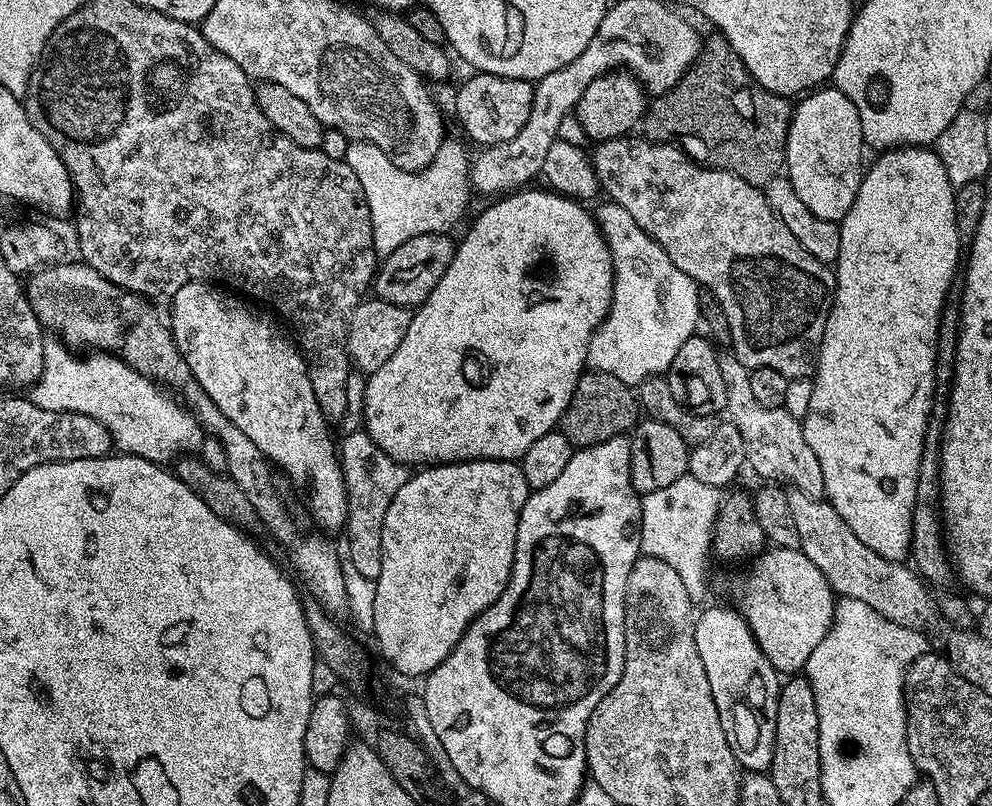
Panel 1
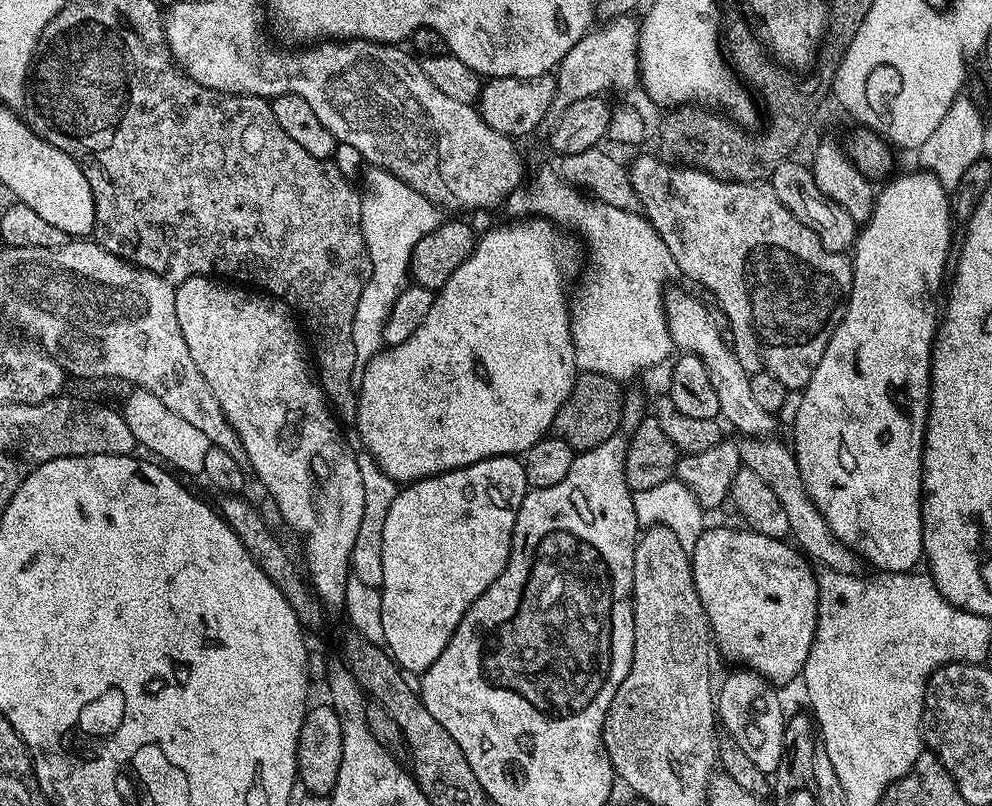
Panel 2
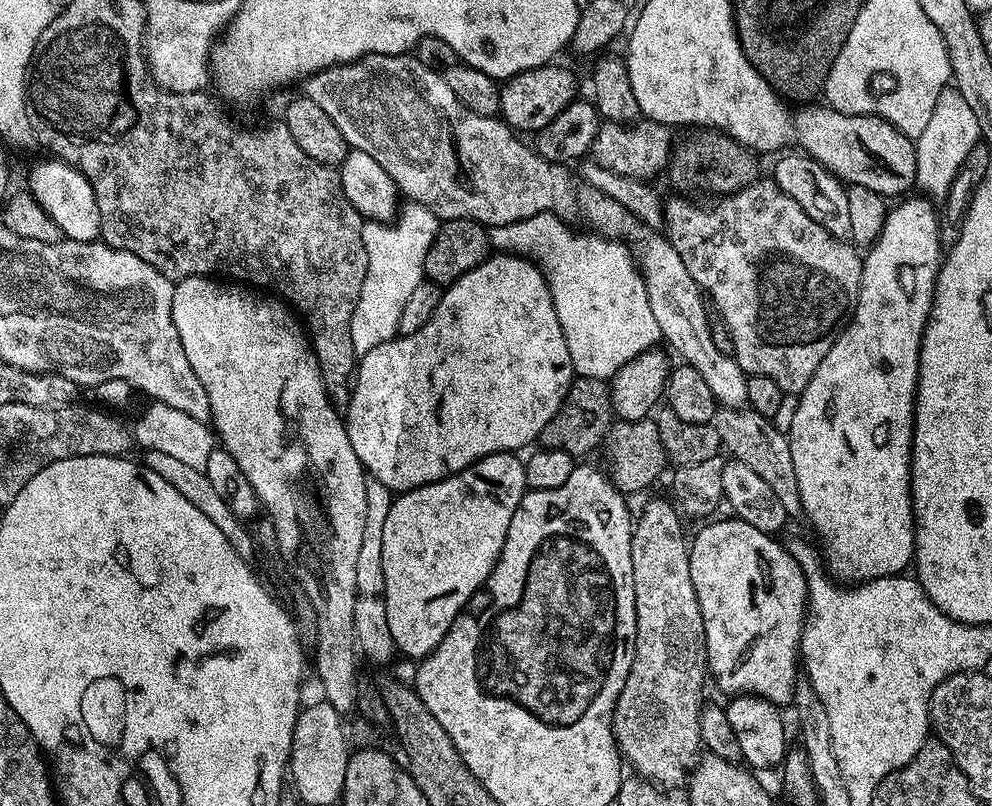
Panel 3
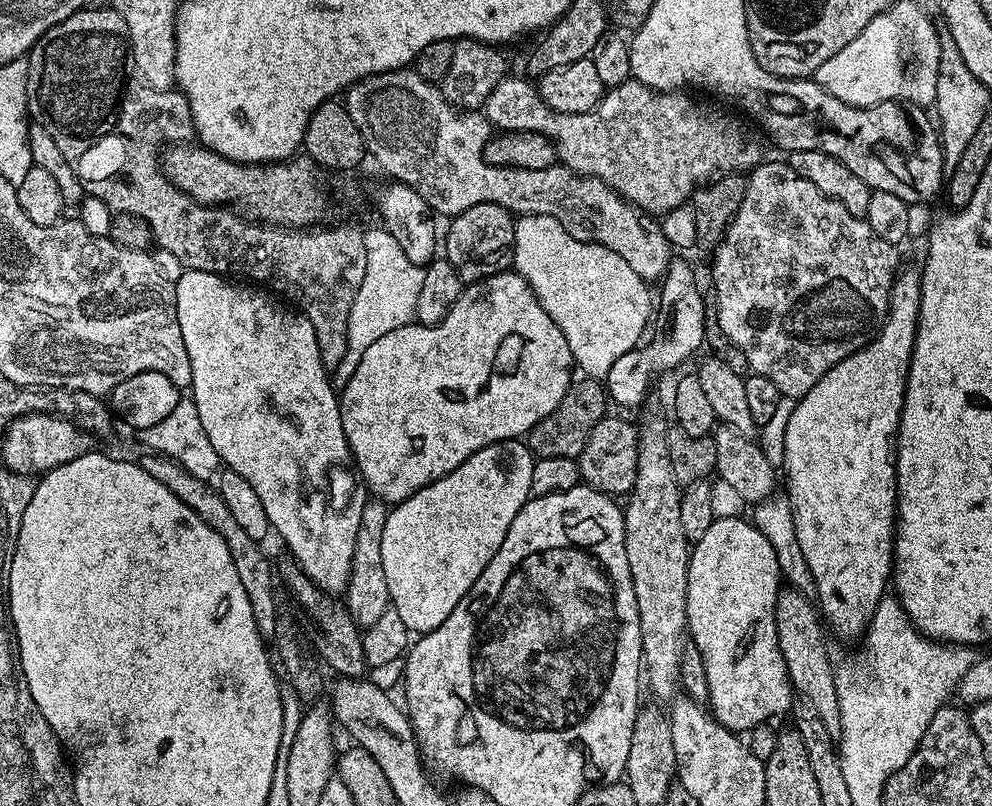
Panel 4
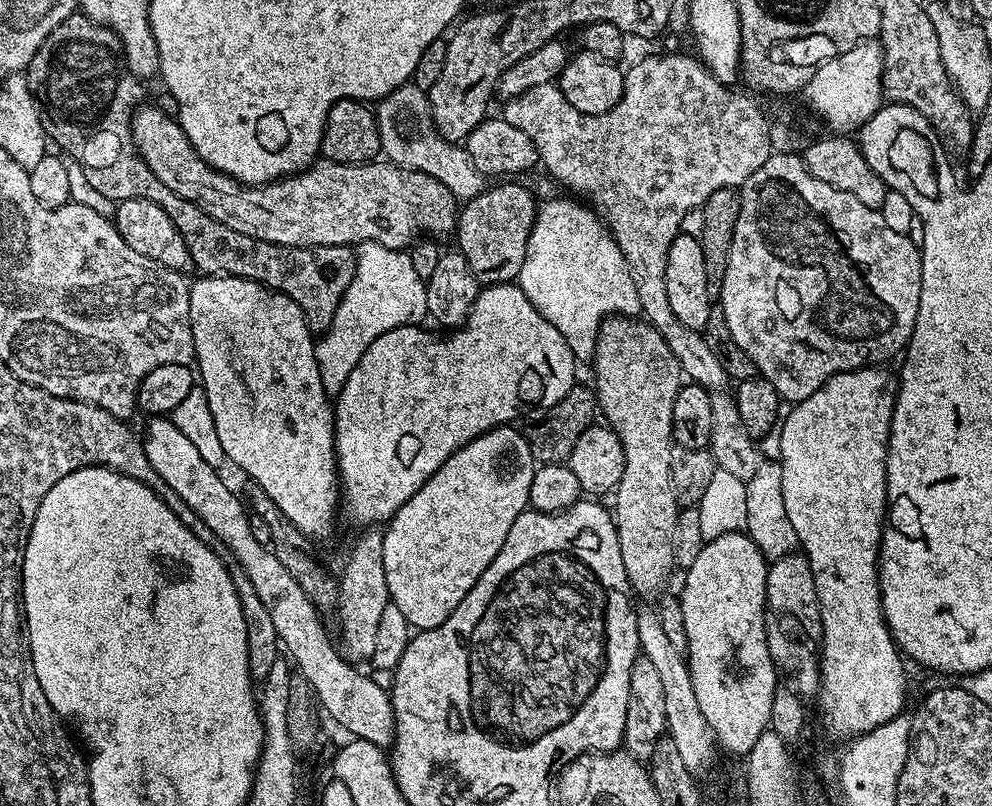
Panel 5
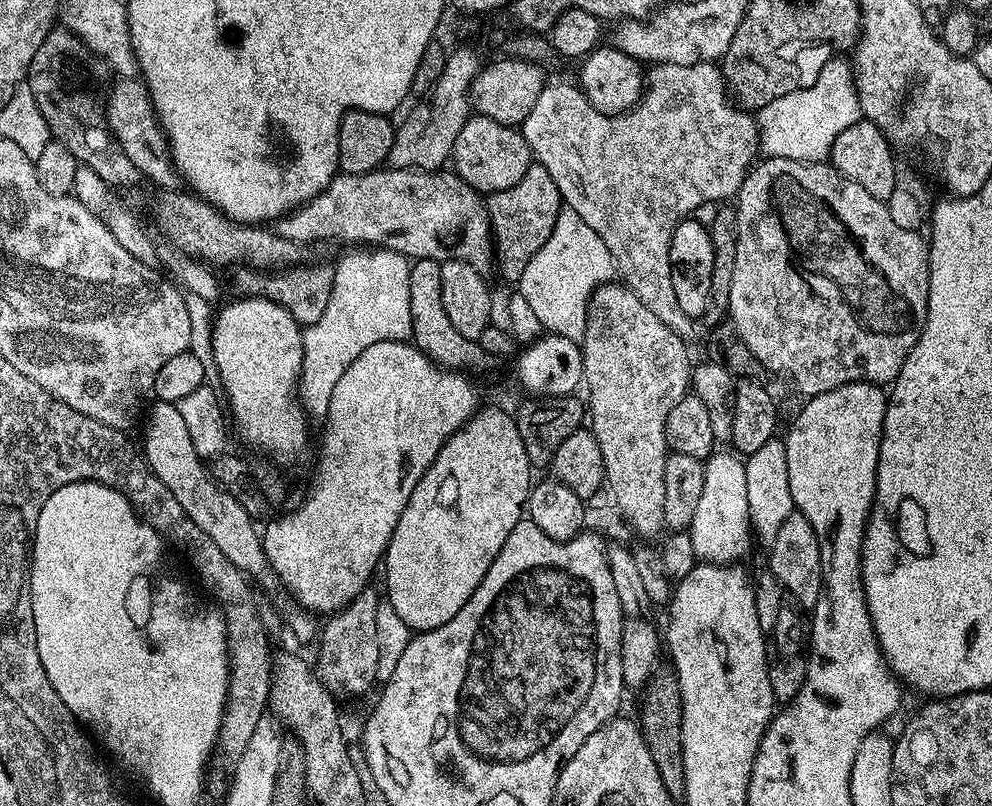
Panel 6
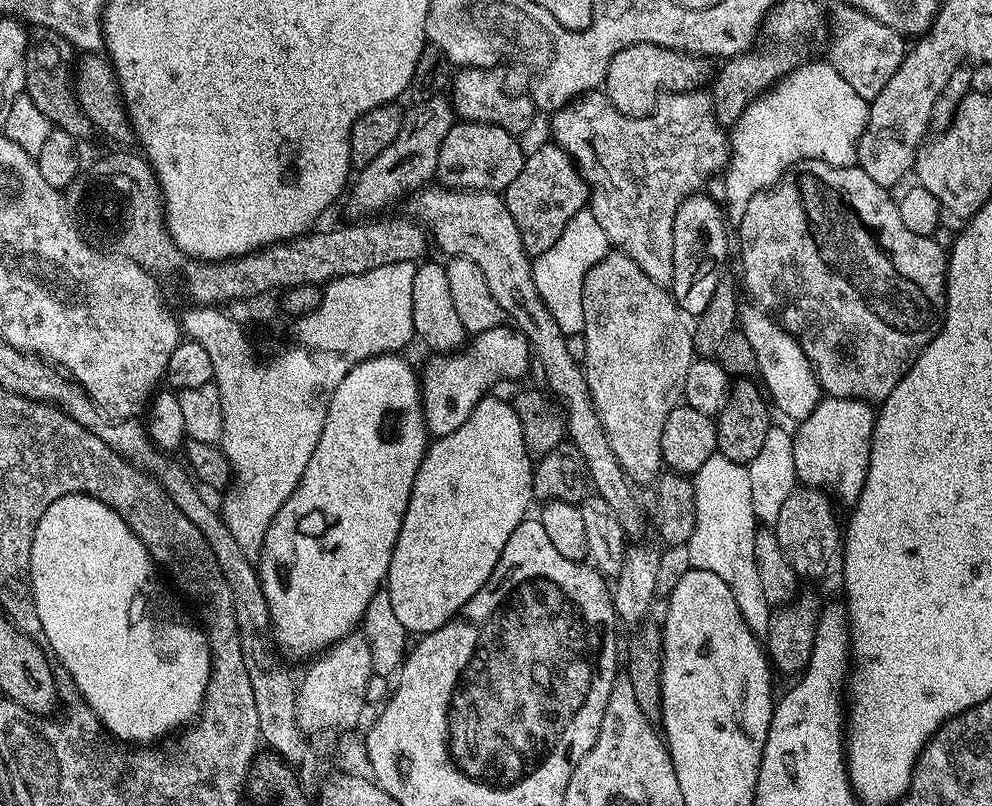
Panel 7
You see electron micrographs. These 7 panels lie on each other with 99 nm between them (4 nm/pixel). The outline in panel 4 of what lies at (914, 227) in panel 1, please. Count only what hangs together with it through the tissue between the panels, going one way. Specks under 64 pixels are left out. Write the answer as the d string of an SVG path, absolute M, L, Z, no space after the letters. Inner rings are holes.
M905 267L903 271L897 275L896 279L892 281L892 292L888 296L888 319L880 325L879 332L868 341L864 347L860 348L854 354L850 354L850 358L842 358L842 362L838 362L838 366L834 366L830 370L826 370L826 374L822 374L822 378L818 378L818 382L814 382L814 386L805 396L799 397L796 401L796 409L790 417L790 422L786 425L785 434L785 452L784 452L784 465L782 467L782 476L788 479L788 489L786 489L786 495L790 506L792 507L792 513L794 514L794 530L798 534L798 546L802 546L802 558L806 558L806 566L810 570L810 574L814 578L816 583L816 595L815 599L820 600L818 603L818 612L822 617L823 623L829 628L832 627L832 632L836 636L841 636L844 640L852 640L855 638L863 637L864 633L868 630L868 624L872 620L874 610L878 607L881 600L884 599L886 593L890 588L890 581L892 578L892 546L894 543L894 533L896 530L896 466L894 463L894 441L896 439L896 432L900 428L900 415L902 414L902 406L904 405L904 395L906 394L906 386L908 385L908 371L910 370L910 362L912 361L912 351L914 350L914 342L916 341L916 319L920 317L920 272L917 269Z

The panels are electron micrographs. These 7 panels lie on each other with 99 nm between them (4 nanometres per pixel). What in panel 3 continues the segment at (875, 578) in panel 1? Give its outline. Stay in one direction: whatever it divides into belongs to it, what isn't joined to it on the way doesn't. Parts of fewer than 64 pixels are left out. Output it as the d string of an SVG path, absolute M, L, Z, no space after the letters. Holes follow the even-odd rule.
M749 407L743 410L717 411L714 423L721 445L729 452L727 455L750 466L750 470L757 471L774 490L788 517L799 517L801 510L798 478L794 478L794 458L790 458L790 442L787 435L778 431L769 417L758 414Z

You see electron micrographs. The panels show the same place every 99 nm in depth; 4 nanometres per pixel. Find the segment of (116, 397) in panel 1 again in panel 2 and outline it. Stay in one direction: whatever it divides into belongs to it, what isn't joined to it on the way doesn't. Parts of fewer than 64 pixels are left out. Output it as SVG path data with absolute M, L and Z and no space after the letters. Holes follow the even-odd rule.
M133 387L131 391L128 401L122 404L122 411L130 430L134 430L137 445L141 449L145 448L146 451L153 452L153 454L148 454L155 457L157 461L171 466L177 473L203 473L206 466L206 450L210 447L206 434L202 434L202 430L190 426L190 422L186 422L186 418L174 414L174 410L170 410L170 406L166 406L161 400L154 398L154 394L150 394L145 388Z

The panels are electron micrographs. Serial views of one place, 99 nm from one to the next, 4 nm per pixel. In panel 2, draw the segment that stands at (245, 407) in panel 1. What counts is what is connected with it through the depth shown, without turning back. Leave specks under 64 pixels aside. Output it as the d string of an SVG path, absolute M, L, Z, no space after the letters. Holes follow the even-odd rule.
M211 275L195 276L186 282L175 285L175 289L178 326L182 326L182 338L186 338L186 346L190 349L190 358L194 358L194 366L198 366L198 370L202 370L202 378L206 378L206 386L210 386L210 390L214 390L214 398L218 398L218 406L222 406L222 414L226 414L230 426L234 426L234 430L246 450L247 467L250 472L252 468L253 474L264 483L265 490L272 495L272 500L276 503L281 518L300 535L300 540L304 543L304 564L308 567L306 576L310 581L312 591L316 593L325 609L343 609L346 584L352 566L354 538L358 538L358 525L362 523L362 506L366 504L362 495L362 474L358 470L357 453L348 449L348 444L344 441L343 434L340 433L341 425L332 409L329 408L328 401L324 398L324 391L320 388L320 381L310 367L306 340L298 327L297 317L283 300L275 299L260 290L249 290L247 287L237 286L235 283L225 282L220 278L213 278Z

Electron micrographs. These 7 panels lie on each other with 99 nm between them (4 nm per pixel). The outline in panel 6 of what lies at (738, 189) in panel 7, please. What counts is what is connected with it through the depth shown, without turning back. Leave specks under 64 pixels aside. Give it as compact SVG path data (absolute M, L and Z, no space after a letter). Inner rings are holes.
M833 58L822 66L822 74L818 74L814 86L782 94L782 98L774 98L770 106L759 109L760 152L765 157L827 161L832 155L836 136L842 134L842 130L853 128L861 116L860 95L856 93L852 65L847 59Z

